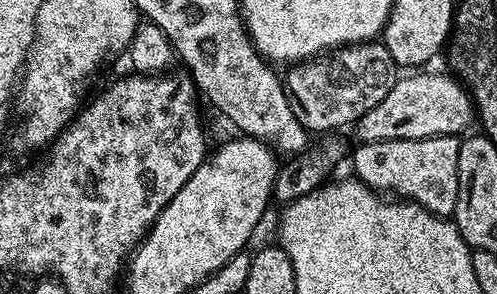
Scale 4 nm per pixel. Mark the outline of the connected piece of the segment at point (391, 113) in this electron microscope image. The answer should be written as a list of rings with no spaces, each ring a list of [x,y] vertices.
[[[410,73],[407,77],[399,78],[396,85],[373,109],[368,109],[364,117],[360,117],[356,124],[358,130],[358,143],[371,143],[372,141],[392,141],[393,139],[427,139],[433,135],[457,135],[463,134],[462,130],[469,125],[470,119],[475,118],[474,105],[470,101],[470,93],[449,73],[443,75],[418,75],[422,73]]]

